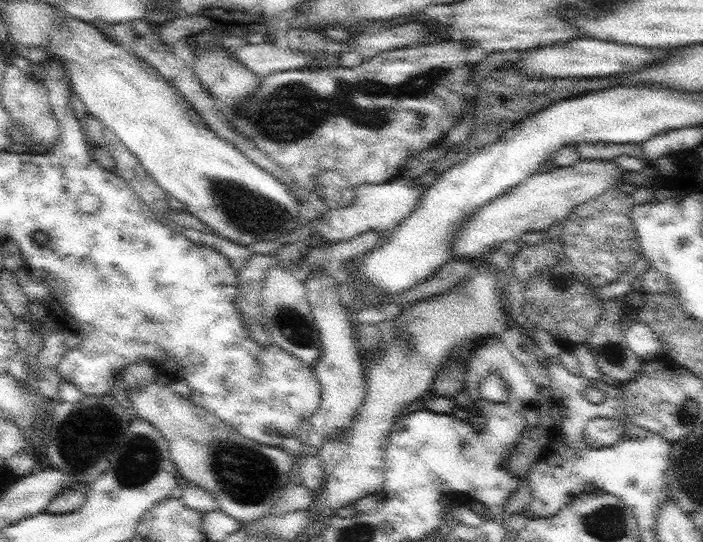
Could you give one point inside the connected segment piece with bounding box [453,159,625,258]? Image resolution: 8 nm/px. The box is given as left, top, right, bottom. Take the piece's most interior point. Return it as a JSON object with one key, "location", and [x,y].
{"location":[547,199]}

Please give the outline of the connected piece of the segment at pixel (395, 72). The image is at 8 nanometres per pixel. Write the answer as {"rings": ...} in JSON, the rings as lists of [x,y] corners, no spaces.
{"rings":[[[456,38],[438,40],[438,44],[382,51],[352,68],[312,67],[263,77],[260,87],[232,109],[228,117],[242,136],[248,136],[308,194],[314,191],[318,174],[334,168],[354,190],[364,184],[388,183],[403,174],[408,158],[442,141],[464,111],[474,114],[476,98],[472,100],[466,94],[466,85],[474,73],[472,66],[466,64],[466,53],[472,46]]]}

